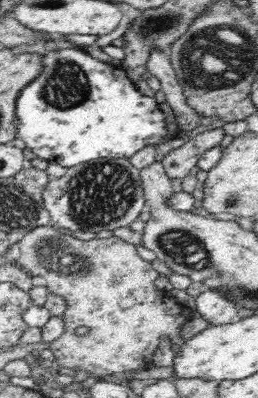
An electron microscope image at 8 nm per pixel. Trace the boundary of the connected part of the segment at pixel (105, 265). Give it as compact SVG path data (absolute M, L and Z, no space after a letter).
M49 225L27 233L18 246L21 257L17 265L31 276L44 277L50 293L64 299L66 304L62 315L64 333L48 346L61 369L85 371L91 377L101 378L111 373L145 368L152 361L161 337L169 336L179 345L185 342L179 338L179 333L189 321L190 311L155 286L155 279L160 274L151 268L150 263L139 257L137 245L114 236L108 239L79 240L77 237L63 235Z

